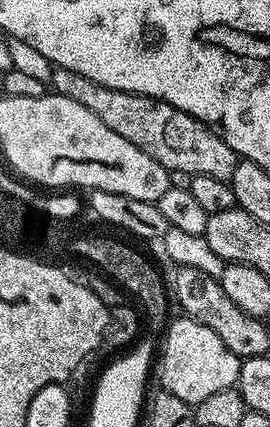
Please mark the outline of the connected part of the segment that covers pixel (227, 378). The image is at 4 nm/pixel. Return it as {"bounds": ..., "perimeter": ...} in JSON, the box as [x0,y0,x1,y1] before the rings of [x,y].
{"bounds":[156,316,243,408],"perimeter":[[[178,316],[172,322],[165,327],[167,330],[166,339],[162,342],[162,363],[158,362],[156,366],[156,374],[158,370],[158,378],[162,381],[161,389],[184,400],[193,408],[200,404],[200,400],[213,396],[223,388],[237,387],[243,359],[236,357],[224,345],[224,340],[212,332],[212,328],[204,328],[204,324],[185,316]]]}

